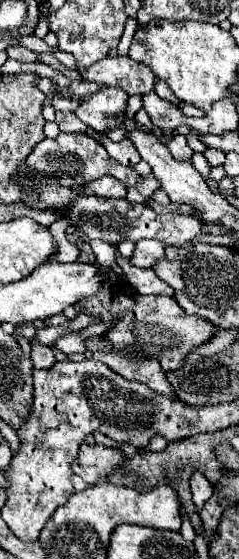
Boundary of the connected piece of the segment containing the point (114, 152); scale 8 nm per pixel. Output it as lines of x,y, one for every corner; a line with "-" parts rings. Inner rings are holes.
88,127
88,135
94,137
94,139
98,139
98,141
106,147
108,155
122,165
134,166
141,161
141,156
136,147
132,145
130,139
124,139
124,141
120,141
120,143
114,143
114,141
110,141
106,135
102,135
102,133
98,133
98,131
94,131
94,129
90,129
90,127

